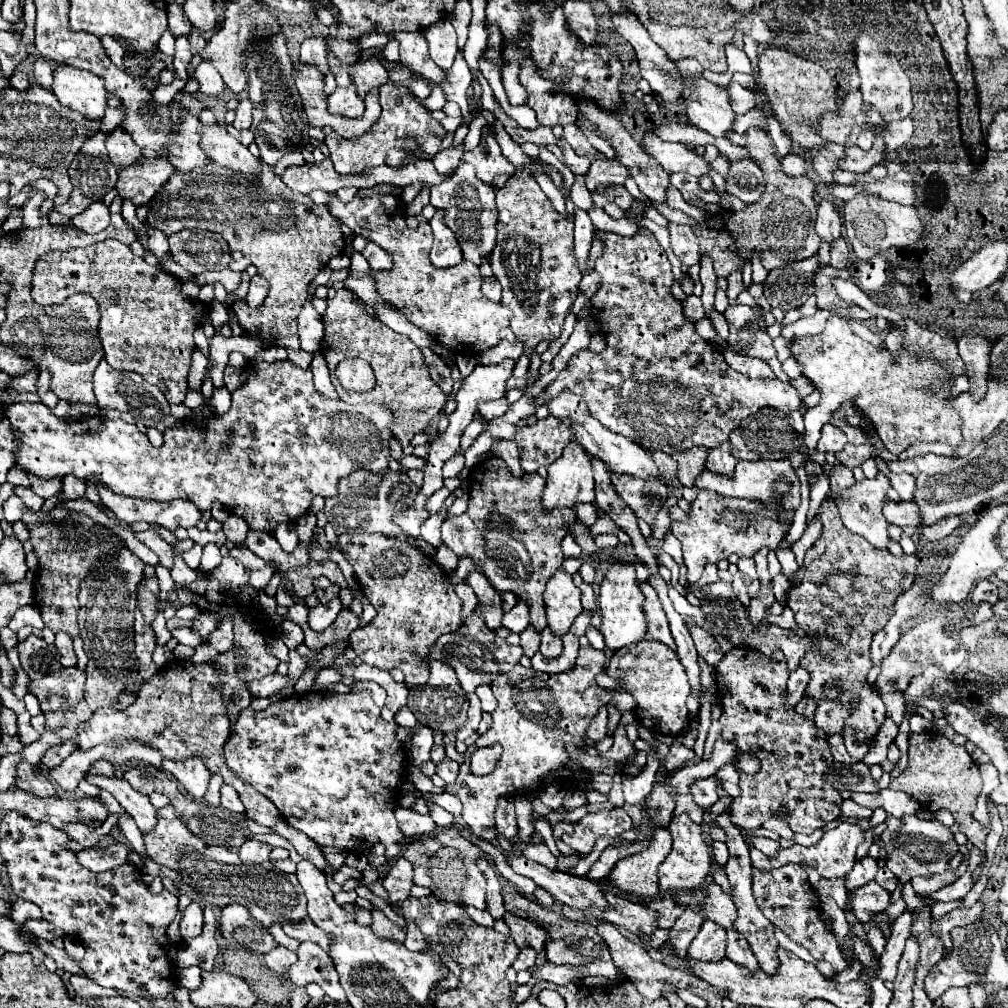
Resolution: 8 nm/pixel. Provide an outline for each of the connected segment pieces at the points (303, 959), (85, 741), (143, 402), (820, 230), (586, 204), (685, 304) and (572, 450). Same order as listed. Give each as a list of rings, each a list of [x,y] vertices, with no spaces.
[[[302,942],[296,954],[298,962],[294,964],[294,970],[290,970],[290,980],[296,986],[306,986],[310,982],[316,982],[330,998],[346,1002],[346,994],[342,994],[338,974],[334,974],[330,956],[318,944]]]
[[[200,664],[194,668],[170,666],[156,672],[142,686],[138,700],[126,712],[106,708],[106,714],[98,714],[96,710],[86,724],[86,730],[78,734],[78,746],[82,750],[88,750],[100,742],[110,742],[114,738],[128,736],[158,746],[162,756],[170,760],[186,760],[198,756],[212,774],[220,774],[226,784],[236,788],[242,804],[246,806],[248,818],[252,818],[262,826],[272,828],[274,824],[280,822],[278,808],[264,794],[254,790],[248,782],[240,780],[234,772],[230,772],[226,766],[224,744],[228,734],[230,734],[230,720],[226,716],[226,706],[220,692],[220,680],[212,664]]]
[[[102,360],[98,364],[98,370],[94,372],[94,394],[96,394],[98,408],[112,408],[118,412],[128,412],[146,428],[156,428],[158,432],[164,434],[166,430],[172,430],[178,426],[178,420],[170,412],[170,404],[166,402],[164,394],[156,386],[150,386],[144,378],[140,378],[134,372],[118,372],[110,368],[106,360]]]
[[[820,200],[820,206],[818,206],[818,220],[816,220],[816,226],[814,226],[816,234],[832,244],[834,240],[842,238],[842,218],[840,218],[840,212],[838,208],[828,202],[828,200]]]
[[[576,176],[574,184],[572,184],[572,194],[570,194],[570,198],[572,198],[574,206],[580,208],[580,210],[586,210],[586,212],[588,212],[590,208],[594,208],[594,200],[592,200],[590,192],[586,190],[582,176]]]
[[[694,294],[688,296],[682,302],[682,307],[684,315],[691,322],[698,321],[705,317],[702,301],[700,297],[697,297]]]
[[[570,442],[562,456],[548,468],[546,486],[542,490],[542,508],[546,512],[554,508],[574,508],[580,502],[592,502],[594,500],[594,478],[590,474],[590,454],[582,450],[582,446],[574,446]]]

